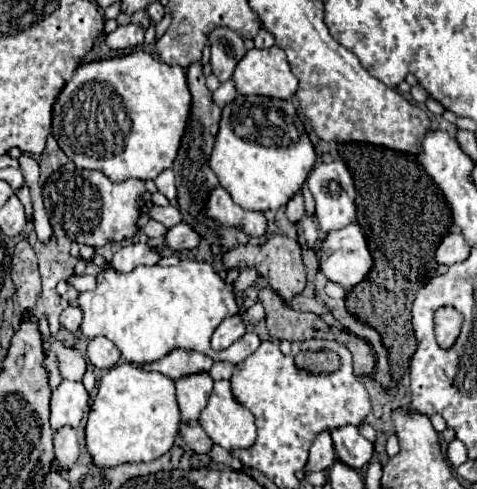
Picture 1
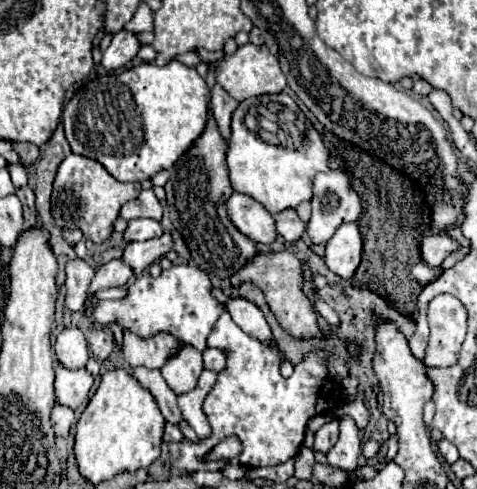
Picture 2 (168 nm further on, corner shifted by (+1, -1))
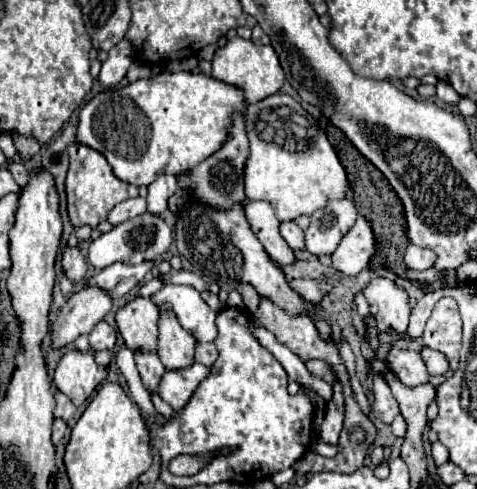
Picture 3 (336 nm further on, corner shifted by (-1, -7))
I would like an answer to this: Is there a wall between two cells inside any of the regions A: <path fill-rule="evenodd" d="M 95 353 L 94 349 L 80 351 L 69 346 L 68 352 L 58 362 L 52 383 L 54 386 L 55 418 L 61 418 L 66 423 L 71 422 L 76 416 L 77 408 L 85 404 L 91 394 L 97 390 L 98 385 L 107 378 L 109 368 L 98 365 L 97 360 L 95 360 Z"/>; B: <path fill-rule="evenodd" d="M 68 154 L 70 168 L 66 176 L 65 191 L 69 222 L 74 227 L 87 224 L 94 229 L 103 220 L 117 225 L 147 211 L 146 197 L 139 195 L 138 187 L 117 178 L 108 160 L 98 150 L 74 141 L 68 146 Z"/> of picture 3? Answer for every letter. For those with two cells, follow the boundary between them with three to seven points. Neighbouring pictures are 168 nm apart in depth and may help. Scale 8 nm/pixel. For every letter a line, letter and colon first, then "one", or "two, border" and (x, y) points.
A: two, border (54, 389), (56, 388), (61, 391), (77, 407)
B: two, border (138, 195), (121, 200), (107, 214), (106, 219)

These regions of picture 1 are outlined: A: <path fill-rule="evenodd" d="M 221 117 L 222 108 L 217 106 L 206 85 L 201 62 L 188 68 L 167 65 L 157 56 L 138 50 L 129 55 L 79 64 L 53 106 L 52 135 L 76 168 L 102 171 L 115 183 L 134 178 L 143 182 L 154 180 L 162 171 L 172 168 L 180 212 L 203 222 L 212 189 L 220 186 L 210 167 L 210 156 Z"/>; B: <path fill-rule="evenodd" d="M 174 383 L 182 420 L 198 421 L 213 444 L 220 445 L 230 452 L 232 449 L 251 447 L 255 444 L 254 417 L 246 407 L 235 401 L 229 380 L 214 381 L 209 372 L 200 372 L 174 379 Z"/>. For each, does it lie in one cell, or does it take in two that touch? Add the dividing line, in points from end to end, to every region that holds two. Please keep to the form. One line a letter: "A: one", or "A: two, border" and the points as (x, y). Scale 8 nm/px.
A: two, border (186, 68), (185, 75), (191, 95), (191, 106), (178, 150), (171, 165), (172, 167)
B: two, border (214, 381), (206, 403), (198, 415), (198, 420)

